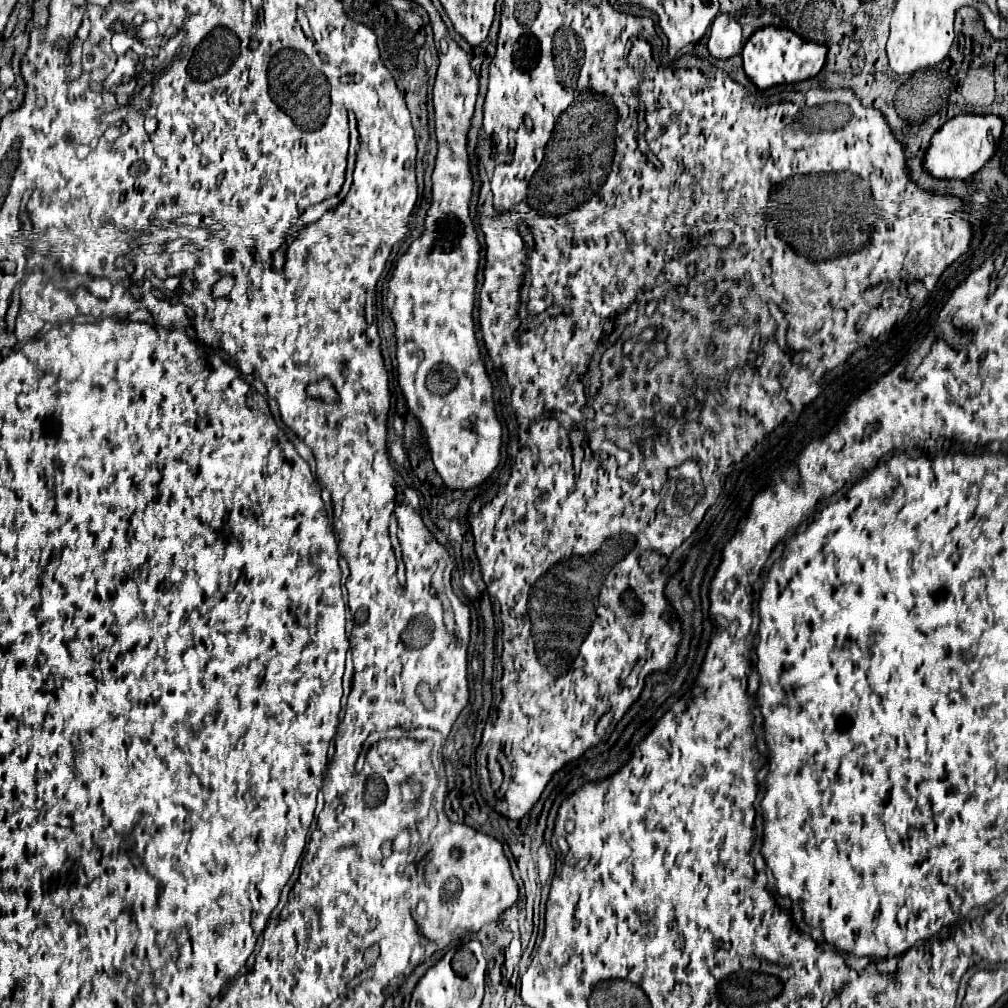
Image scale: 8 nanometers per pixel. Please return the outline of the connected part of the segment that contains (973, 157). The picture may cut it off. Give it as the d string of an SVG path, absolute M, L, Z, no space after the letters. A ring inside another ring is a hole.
M960 114L952 120L948 120L940 132L932 138L932 144L926 152L924 168L936 178L946 180L970 180L980 168L984 168L990 162L990 134L994 138L1000 138L1004 130L1004 120L1000 116L976 116L976 114Z

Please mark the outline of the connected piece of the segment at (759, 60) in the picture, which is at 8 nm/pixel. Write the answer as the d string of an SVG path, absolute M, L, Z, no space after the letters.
M766 26L756 30L742 48L744 72L758 88L770 88L778 84L792 84L814 78L826 64L828 48L818 42L806 42L788 28Z

